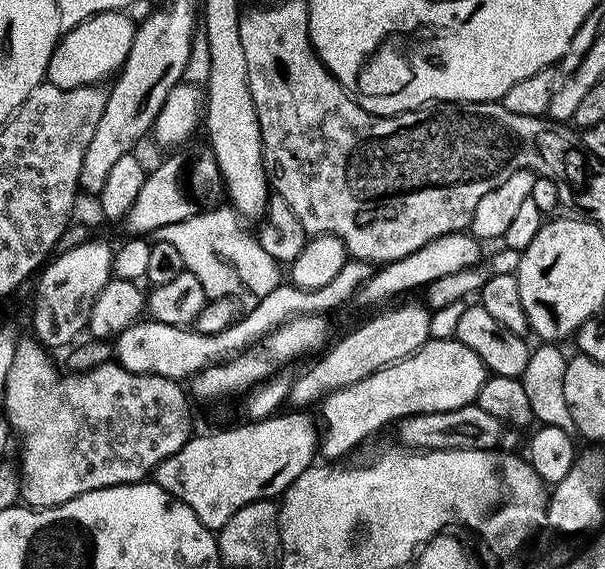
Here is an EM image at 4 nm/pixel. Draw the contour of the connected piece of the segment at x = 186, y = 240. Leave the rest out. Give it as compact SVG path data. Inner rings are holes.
M224 205L215 211L200 211L196 216L184 220L181 224L168 229L159 229L157 240L166 240L179 250L185 270L195 273L216 273L222 277L206 277L204 287L209 298L233 296L243 292L252 292L253 296L263 298L282 283L281 264L261 246L259 238L246 231L241 216L233 208ZM230 273L230 279L226 277Z

